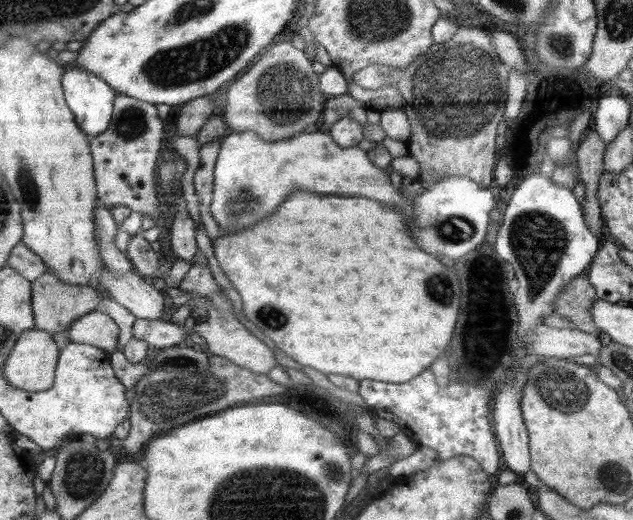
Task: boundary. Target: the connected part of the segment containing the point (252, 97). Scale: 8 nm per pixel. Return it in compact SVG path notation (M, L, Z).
M291 42L272 44L261 52L247 71L239 74L225 87L227 98L224 122L228 126L228 132L253 131L263 140L273 142L285 140L317 123L326 97L319 90L319 74L313 71L311 64L304 51L295 49Z

